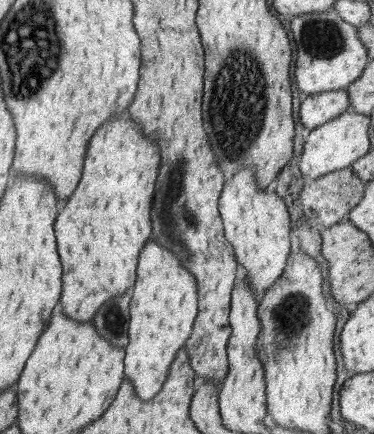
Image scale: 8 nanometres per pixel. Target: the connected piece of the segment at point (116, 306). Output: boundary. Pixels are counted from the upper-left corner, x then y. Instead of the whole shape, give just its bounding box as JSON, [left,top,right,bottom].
[94,292,132,348]

